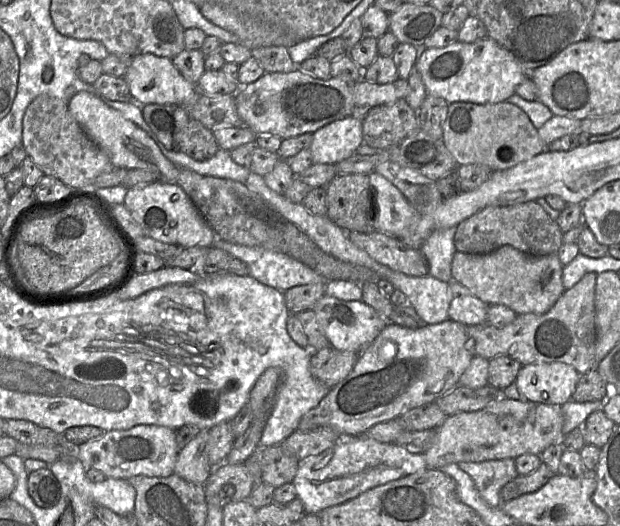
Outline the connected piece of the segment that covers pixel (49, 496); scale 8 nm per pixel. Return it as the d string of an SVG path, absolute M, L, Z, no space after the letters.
M50 468L28 473L27 487L29 495L39 507L52 507L60 498L61 486Z

